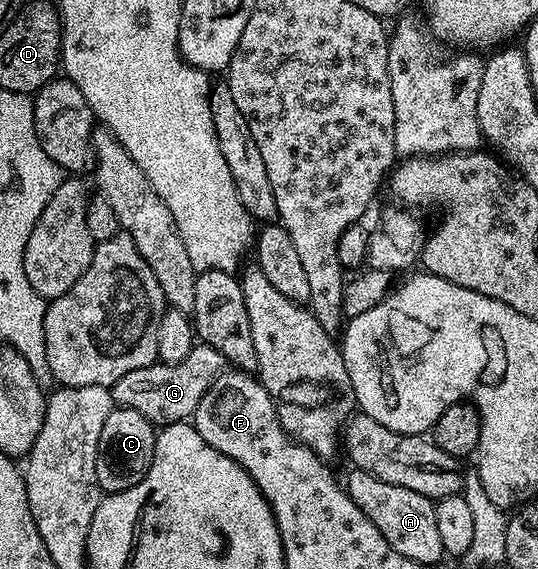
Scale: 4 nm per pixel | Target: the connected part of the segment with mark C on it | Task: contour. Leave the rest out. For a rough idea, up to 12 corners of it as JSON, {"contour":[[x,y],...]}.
{"contour":[[116,406],[98,440],[105,495],[138,484],[156,453],[157,427]]}

